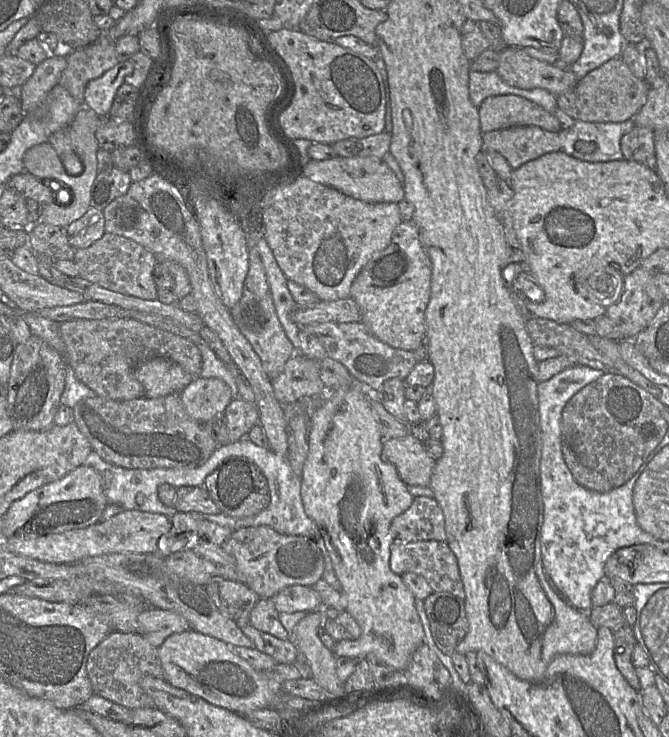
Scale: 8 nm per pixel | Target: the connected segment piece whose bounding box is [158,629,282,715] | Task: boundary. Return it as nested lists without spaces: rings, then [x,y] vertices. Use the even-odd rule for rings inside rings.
[[[193,629],[168,636],[158,648],[158,654],[163,668],[163,678],[173,687],[185,690],[210,704],[240,715],[268,708],[282,693],[280,689],[282,683],[269,682],[262,671],[257,671],[246,660],[235,654],[230,645]]]

